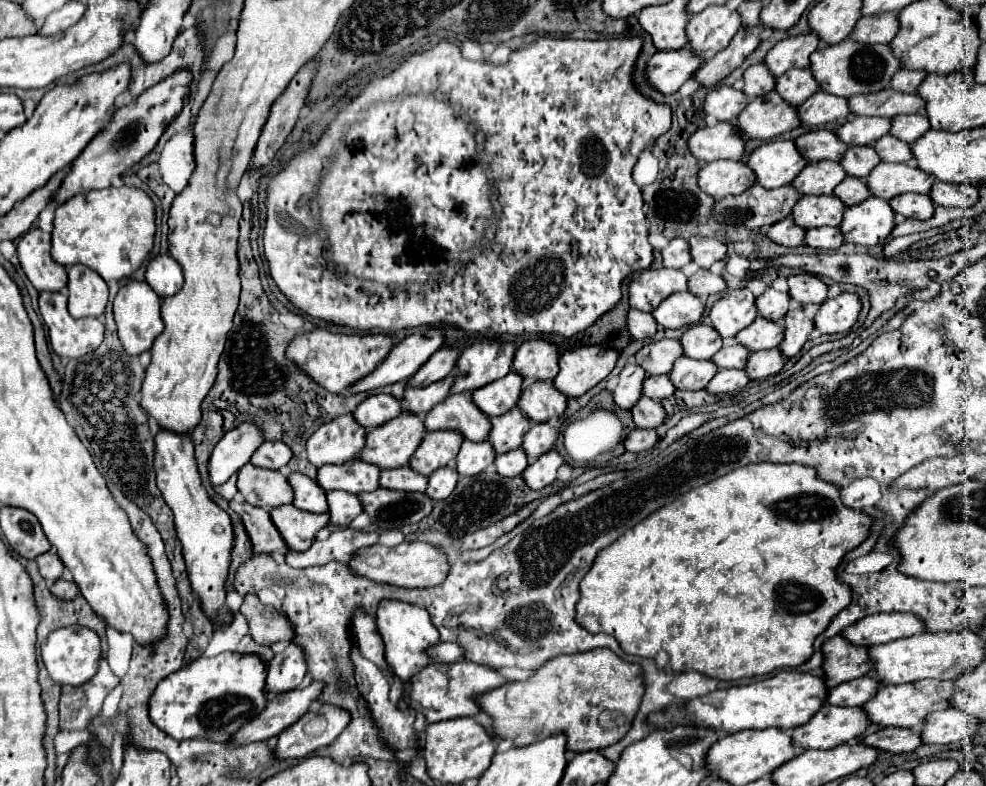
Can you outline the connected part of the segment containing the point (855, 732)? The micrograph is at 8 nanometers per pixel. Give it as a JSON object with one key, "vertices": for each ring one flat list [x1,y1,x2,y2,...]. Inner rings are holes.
{"vertices":[[825,703,821,707,821,713,813,717,807,725,801,725,801,729,793,729,793,743,801,749,833,749,841,743,847,743,851,739,857,739,867,727,869,721,865,721,865,713,861,713,863,707,833,707]]}

